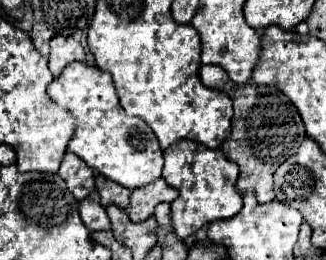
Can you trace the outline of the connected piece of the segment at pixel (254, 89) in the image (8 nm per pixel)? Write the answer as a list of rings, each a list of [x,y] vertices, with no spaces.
[[[202,65],[200,67],[200,81],[206,87],[224,91],[234,101],[234,117],[232,117],[232,135],[226,143],[222,143],[222,153],[238,163],[240,175],[236,189],[244,193],[246,189],[254,189],[258,203],[268,203],[274,199],[272,189],[272,175],[282,161],[296,153],[298,145],[306,139],[304,123],[300,113],[290,103],[290,99],[280,93],[276,87],[262,87],[256,83],[236,85],[230,81],[228,73],[222,71],[218,65]]]

